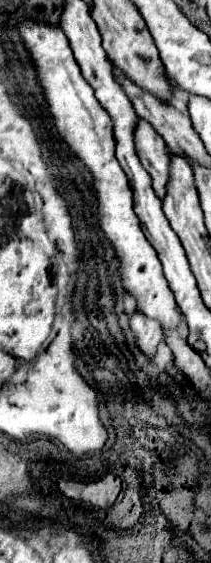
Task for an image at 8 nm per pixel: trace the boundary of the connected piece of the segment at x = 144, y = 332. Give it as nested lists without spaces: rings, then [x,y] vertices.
[[[135,310],[135,312],[131,314],[131,330],[133,330],[133,334],[137,336],[139,348],[141,348],[149,358],[153,358],[159,342],[163,342],[161,324],[157,324],[157,320],[145,318],[143,312]]]

